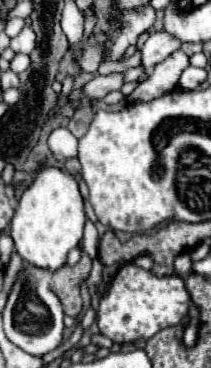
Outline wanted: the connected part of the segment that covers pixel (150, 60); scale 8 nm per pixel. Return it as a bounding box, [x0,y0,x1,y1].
[142,32,180,72]

